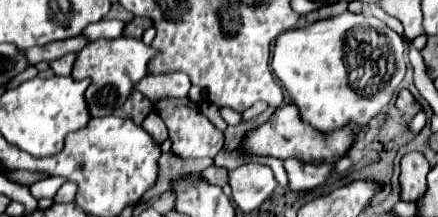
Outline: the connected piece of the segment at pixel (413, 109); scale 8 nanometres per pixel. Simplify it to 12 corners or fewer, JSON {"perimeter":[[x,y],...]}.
{"perimeter":[[402,89],[396,107],[414,117],[422,109],[408,89]]}

